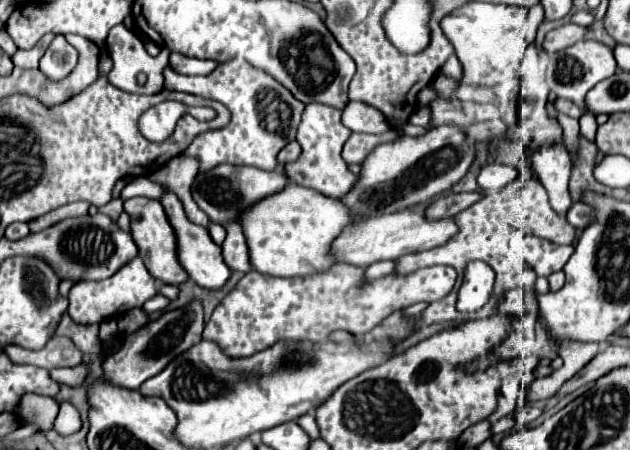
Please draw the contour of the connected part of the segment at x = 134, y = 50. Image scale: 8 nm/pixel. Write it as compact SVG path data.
M118 24L108 34L108 52L110 52L112 60L114 60L114 68L108 74L108 80L114 86L120 86L124 92L132 92L132 94L156 94L156 92L162 90L162 86L164 86L162 68L168 66L170 50L164 48L158 54L158 58L152 58L152 56L146 54L142 42L124 24Z

